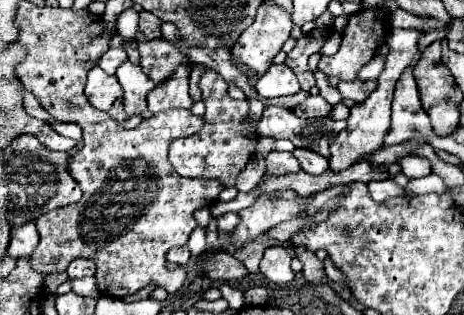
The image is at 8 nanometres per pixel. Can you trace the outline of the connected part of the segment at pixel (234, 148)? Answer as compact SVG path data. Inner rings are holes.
M204 69L200 81L202 101L206 105L204 125L198 135L176 139L170 143L170 163L178 171L178 175L186 177L204 177L204 179L218 179L224 187L234 187L236 177L244 171L244 167L254 157L256 141L250 141L250 133L254 131L254 121L250 119L248 101L234 101L228 95L228 83L212 69Z

